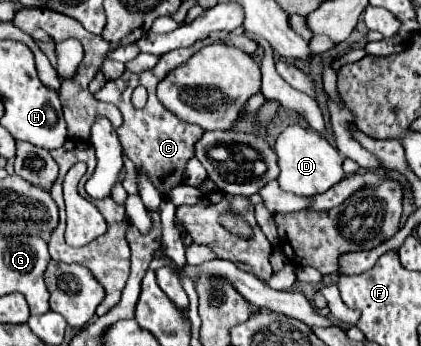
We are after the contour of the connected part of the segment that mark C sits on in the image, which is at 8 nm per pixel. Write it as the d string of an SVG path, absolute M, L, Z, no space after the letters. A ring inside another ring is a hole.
M204 39L192 47L186 49L174 49L164 53L164 57L160 57L160 61L156 63L154 69L144 71L140 75L126 71L122 77L114 79L114 81L106 81L106 85L94 95L98 101L108 101L112 105L116 105L124 117L124 123L116 129L118 139L124 147L124 153L130 161L134 161L136 169L140 169L150 181L152 185L158 189L158 193L162 195L164 201L170 199L170 191L178 185L184 183L184 171L186 171L186 163L194 157L196 153L196 143L200 141L204 129L200 129L198 125L186 123L178 117L174 117L172 113L168 113L168 109L164 109L164 105L160 105L158 97L156 97L156 85L166 77L168 71L176 69L178 65L186 63L200 47L208 45L208 43L216 43L214 39ZM144 85L148 89L148 103L144 109L136 109L130 101L130 95L134 91L134 87Z

